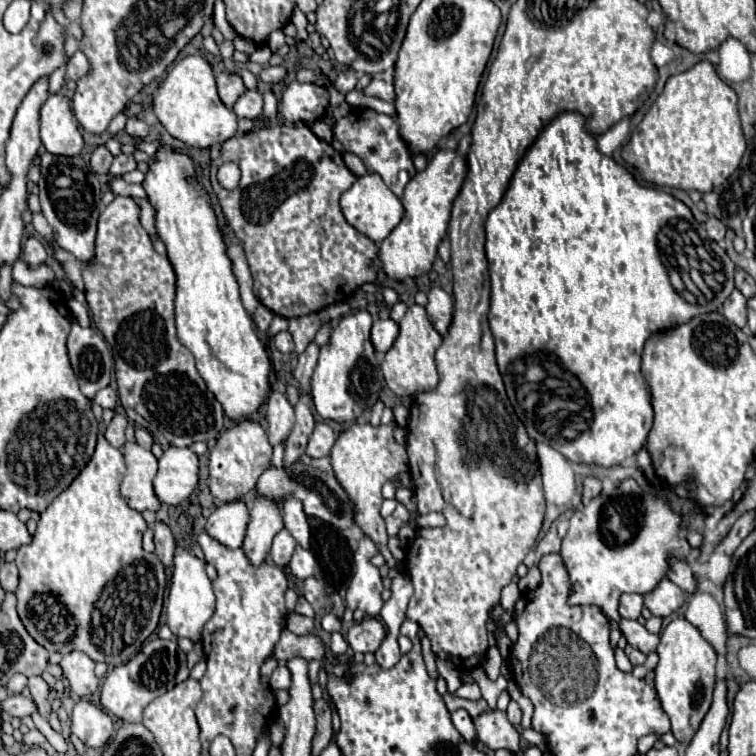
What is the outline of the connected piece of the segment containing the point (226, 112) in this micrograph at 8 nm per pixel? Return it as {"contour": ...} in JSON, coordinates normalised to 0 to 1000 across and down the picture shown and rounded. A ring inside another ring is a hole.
{"contour":[[[265,73],[243,75],[212,110],[204,123],[204,152],[228,181],[254,194],[280,194],[286,189],[296,189],[310,181],[315,171],[315,155],[291,134],[280,89]]]}

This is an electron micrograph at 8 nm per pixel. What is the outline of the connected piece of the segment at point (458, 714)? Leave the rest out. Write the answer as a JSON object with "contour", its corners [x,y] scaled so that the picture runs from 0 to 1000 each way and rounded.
{"contour":[[[606,938],[598,943],[598,954],[601,954],[601,962],[608,967],[608,972],[616,978],[616,980],[630,980],[630,967],[627,967],[627,956],[622,951],[622,946],[614,940],[614,938]]]}

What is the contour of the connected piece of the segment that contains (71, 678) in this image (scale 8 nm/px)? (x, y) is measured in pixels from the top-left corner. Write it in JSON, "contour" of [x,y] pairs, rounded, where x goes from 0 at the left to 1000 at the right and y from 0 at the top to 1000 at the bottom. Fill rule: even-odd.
{"contour":[[[95,861],[79,874],[79,882],[93,903],[93,911],[103,922],[119,922],[130,911],[130,896],[124,893],[124,874],[116,866]]]}

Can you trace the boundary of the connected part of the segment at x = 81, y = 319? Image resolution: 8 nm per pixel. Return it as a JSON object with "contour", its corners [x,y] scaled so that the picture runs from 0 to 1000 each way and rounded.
{"contour":[[[95,396],[95,398],[90,401],[90,406],[93,406],[93,417],[95,417],[95,422],[98,422],[101,427],[106,427],[108,433],[116,433],[116,430],[119,430],[119,417],[116,417],[116,409],[114,409],[106,398]]]}

